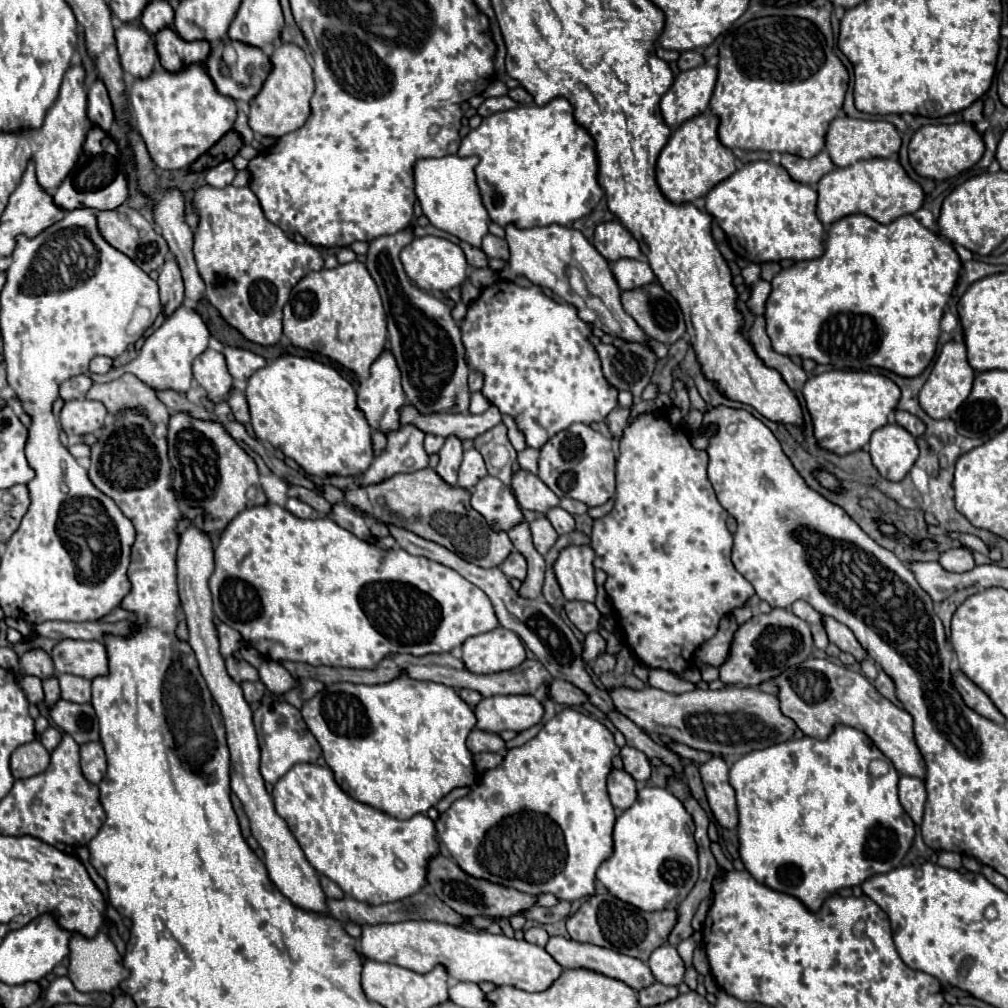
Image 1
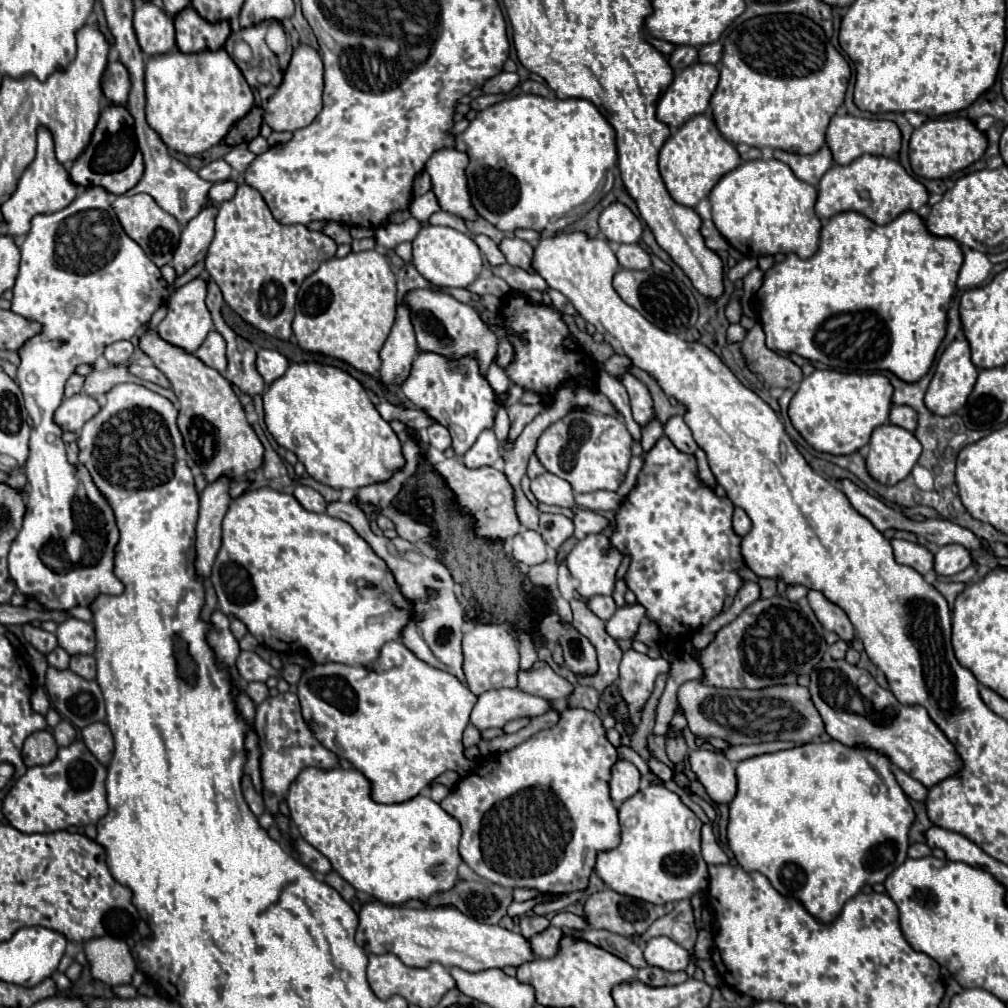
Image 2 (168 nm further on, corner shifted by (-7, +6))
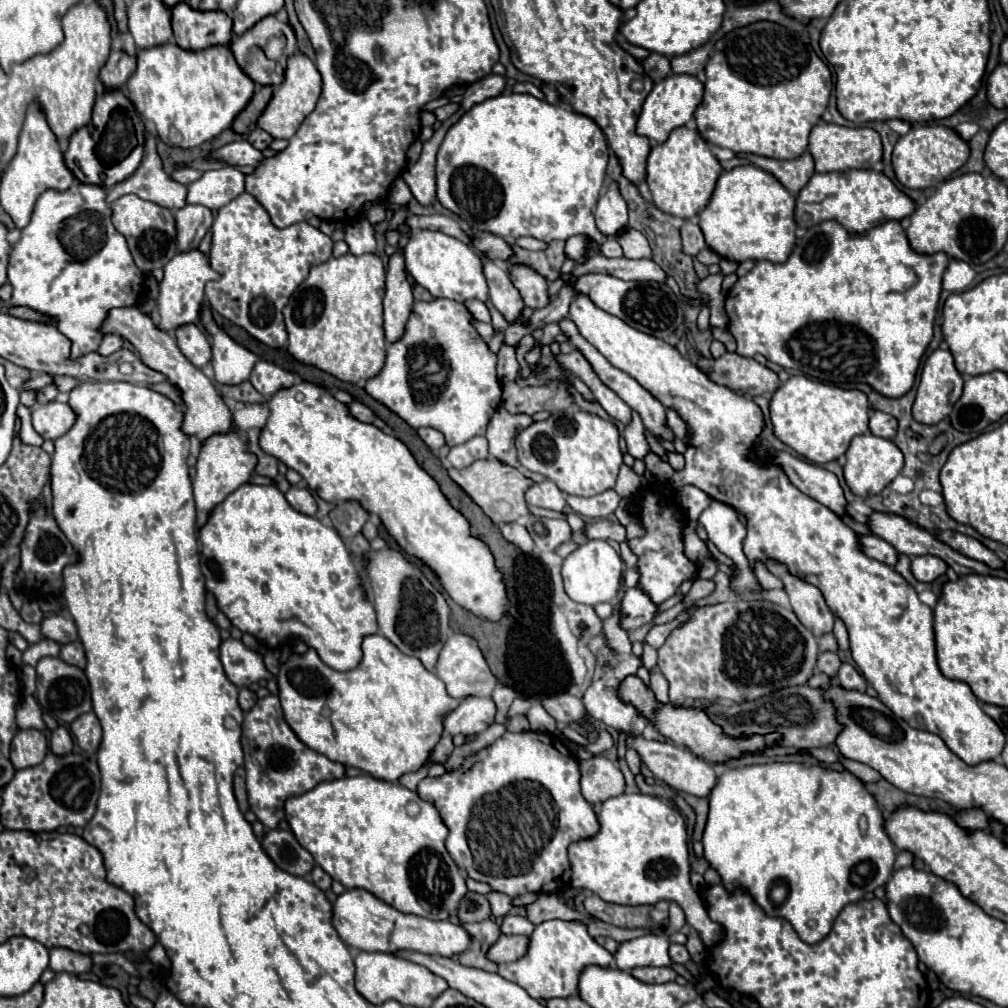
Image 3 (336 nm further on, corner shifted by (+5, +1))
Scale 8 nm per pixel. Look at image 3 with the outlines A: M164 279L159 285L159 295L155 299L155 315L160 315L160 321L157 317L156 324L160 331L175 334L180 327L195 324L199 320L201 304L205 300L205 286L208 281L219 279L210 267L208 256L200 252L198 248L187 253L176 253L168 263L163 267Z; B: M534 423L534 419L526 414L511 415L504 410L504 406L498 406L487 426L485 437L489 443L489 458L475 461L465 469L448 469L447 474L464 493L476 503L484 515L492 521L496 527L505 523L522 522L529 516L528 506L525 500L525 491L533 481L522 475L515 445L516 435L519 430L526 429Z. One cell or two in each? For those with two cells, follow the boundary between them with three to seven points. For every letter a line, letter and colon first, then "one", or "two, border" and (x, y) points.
A: one
B: two, border (489, 458), (495, 458), (499, 462), (518, 469)

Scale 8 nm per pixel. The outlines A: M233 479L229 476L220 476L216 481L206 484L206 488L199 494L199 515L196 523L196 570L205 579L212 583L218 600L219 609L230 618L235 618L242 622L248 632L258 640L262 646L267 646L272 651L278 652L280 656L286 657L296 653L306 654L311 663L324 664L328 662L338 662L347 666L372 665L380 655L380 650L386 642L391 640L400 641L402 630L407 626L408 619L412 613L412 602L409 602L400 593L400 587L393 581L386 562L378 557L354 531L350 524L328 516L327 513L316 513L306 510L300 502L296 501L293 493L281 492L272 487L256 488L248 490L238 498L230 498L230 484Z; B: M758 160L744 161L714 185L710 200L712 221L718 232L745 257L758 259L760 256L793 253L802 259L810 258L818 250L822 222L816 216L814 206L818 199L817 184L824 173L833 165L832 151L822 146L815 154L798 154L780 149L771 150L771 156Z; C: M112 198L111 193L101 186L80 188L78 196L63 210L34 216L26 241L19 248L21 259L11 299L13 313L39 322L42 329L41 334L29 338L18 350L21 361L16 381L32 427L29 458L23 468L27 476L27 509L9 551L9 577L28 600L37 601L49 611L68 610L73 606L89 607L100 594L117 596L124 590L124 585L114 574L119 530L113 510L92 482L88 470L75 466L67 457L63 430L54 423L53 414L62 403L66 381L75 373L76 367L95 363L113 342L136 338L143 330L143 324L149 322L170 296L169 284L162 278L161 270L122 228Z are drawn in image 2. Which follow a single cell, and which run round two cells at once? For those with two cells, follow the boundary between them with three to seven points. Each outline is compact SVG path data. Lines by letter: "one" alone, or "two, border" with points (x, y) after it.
A: two, border (232, 500), (228, 504), (220, 524), (221, 543), (213, 559), (209, 578)
B: two, border (771, 156), (783, 161), (797, 177), (816, 187)
C: one

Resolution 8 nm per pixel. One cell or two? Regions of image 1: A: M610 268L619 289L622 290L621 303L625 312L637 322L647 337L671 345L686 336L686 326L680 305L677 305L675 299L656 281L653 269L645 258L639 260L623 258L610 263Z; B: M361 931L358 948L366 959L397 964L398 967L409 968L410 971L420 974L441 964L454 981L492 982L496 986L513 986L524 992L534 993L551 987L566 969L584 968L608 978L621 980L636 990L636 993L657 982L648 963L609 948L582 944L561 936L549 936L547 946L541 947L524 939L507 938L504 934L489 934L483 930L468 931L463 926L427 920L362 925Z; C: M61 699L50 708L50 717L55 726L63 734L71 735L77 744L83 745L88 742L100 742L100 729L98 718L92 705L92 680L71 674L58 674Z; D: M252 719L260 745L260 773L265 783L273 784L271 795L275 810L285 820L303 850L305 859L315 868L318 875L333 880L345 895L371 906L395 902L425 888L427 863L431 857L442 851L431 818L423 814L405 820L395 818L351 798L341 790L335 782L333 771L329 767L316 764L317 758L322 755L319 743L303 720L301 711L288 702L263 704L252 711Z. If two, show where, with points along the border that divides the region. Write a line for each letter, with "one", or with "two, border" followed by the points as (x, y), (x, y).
A: two, border (655, 281), (642, 287), (622, 291)
B: two, border (544, 947), (550, 955), (566, 968)
C: two, border (61, 699), (74, 703), (91, 703)
D: two, border (315, 763), (308, 761), (295, 763), (273, 785)

